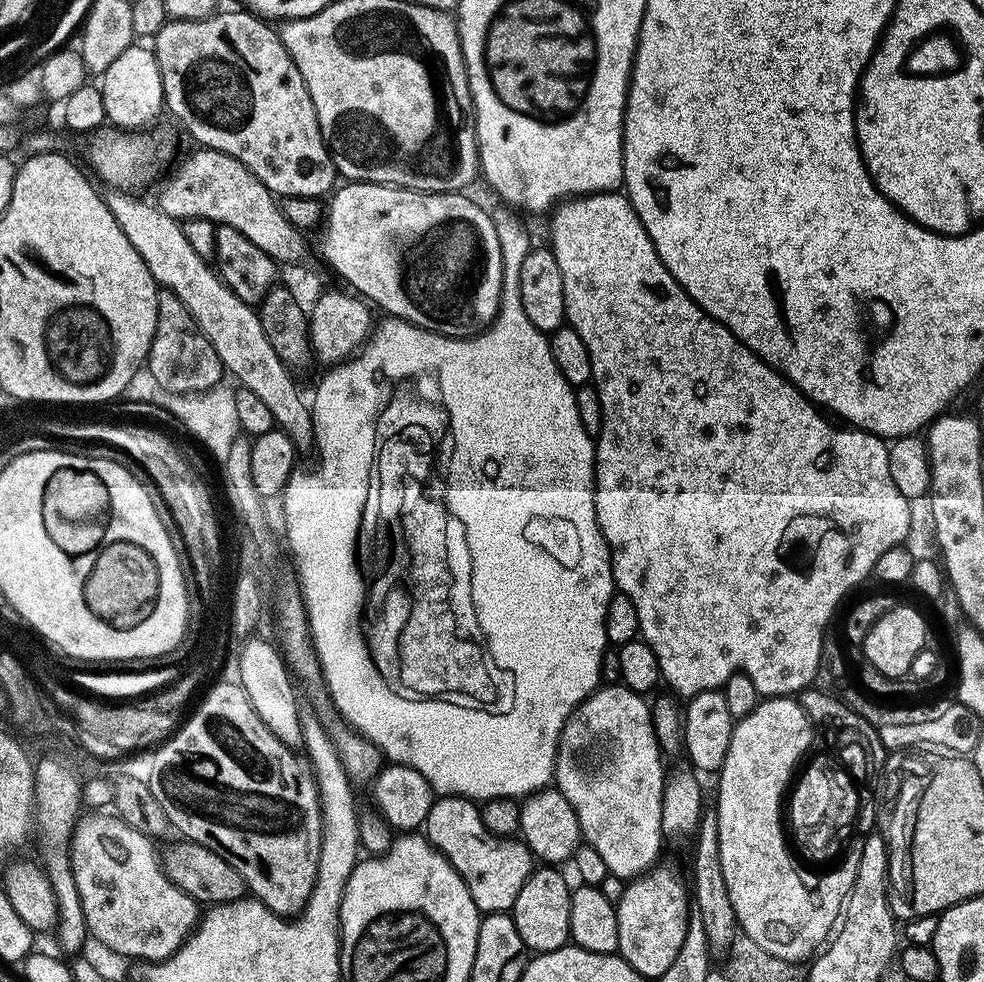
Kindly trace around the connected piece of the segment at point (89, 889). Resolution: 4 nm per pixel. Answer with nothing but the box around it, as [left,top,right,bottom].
[70,814,198,962]

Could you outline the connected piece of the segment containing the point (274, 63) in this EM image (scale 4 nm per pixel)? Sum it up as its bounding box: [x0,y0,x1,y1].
[154,10,338,197]

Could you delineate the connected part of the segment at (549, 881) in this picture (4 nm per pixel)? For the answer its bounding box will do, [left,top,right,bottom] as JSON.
[510,866,572,953]

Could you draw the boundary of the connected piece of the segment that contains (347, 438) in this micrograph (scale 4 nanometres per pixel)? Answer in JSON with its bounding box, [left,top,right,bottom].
[273,299,614,802]

